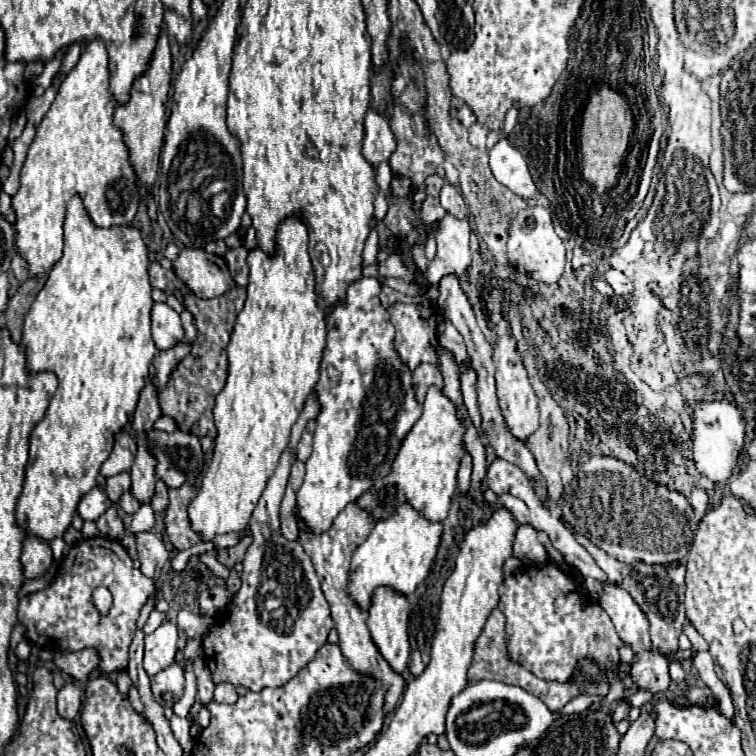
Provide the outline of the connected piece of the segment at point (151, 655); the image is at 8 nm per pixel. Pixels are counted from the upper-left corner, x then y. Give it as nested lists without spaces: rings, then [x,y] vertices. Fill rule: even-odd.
[[[162,622],[156,632],[146,636],[146,648],[144,648],[144,670],[152,678],[160,670],[168,668],[174,662],[174,656],[178,652],[178,632],[176,624]]]

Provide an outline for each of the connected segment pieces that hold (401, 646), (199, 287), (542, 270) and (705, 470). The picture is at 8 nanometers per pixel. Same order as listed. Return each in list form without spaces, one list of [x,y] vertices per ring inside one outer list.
[[[380,586],[372,592],[372,600],[370,600],[370,618],[368,618],[368,628],[372,634],[374,644],[378,646],[380,654],[388,660],[388,664],[392,666],[392,670],[396,672],[404,672],[408,666],[408,658],[410,658],[410,644],[408,644],[408,614],[410,614],[410,602],[404,594]]]
[[[184,248],[172,262],[172,270],[198,298],[216,298],[236,286],[226,260],[202,248]]]
[[[528,206],[512,220],[510,236],[508,236],[508,256],[514,264],[514,270],[518,274],[528,274],[538,284],[554,284],[564,272],[566,264],[566,248],[564,242],[558,238],[550,210],[544,206]]]
[[[712,400],[696,404],[696,412],[692,414],[694,424],[694,462],[702,476],[712,480],[714,484],[726,482],[732,470],[738,464],[738,454],[744,446],[744,420],[742,410],[736,402],[728,400]]]

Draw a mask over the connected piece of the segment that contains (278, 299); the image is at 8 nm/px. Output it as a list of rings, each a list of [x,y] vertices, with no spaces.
[[[296,216],[284,218],[276,230],[274,254],[266,254],[260,248],[250,250],[248,268],[248,298],[236,318],[228,344],[228,380],[222,392],[216,396],[214,406],[214,422],[218,428],[218,438],[214,440],[214,456],[202,480],[200,494],[188,508],[192,528],[202,534],[202,540],[216,542],[218,548],[230,548],[238,544],[238,530],[248,528],[252,510],[256,508],[268,478],[274,474],[280,454],[288,446],[290,430],[298,420],[310,390],[318,382],[320,358],[326,348],[328,312],[318,304],[314,268],[308,256],[306,224]]]

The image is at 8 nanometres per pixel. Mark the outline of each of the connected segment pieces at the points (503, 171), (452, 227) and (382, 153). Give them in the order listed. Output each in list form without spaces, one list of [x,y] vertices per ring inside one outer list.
[[[507,138],[501,139],[490,150],[490,168],[494,178],[520,198],[532,198],[538,192],[530,176],[526,158],[508,144]]]
[[[446,214],[436,230],[436,256],[430,262],[426,278],[430,284],[438,284],[444,276],[460,276],[470,266],[470,246],[468,246],[470,226],[466,220],[458,220]]]
[[[370,108],[364,120],[364,142],[362,142],[364,158],[374,168],[378,168],[378,164],[386,162],[394,150],[396,150],[396,138],[388,122],[374,108]]]

